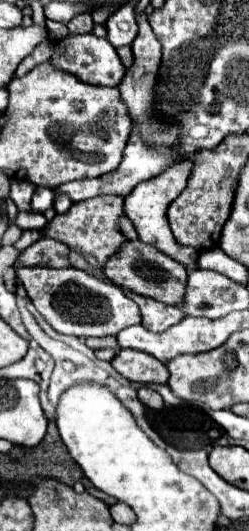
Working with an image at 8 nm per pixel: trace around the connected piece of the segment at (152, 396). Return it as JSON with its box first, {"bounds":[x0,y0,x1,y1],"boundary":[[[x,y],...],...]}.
{"bounds":[137,387,163,411],"boundary":[[[143,387],[143,389],[139,389],[137,393],[139,393],[139,401],[141,401],[143,405],[147,405],[149,409],[155,409],[155,411],[163,409],[163,399],[161,399],[161,395],[159,395],[157,391]]]}

